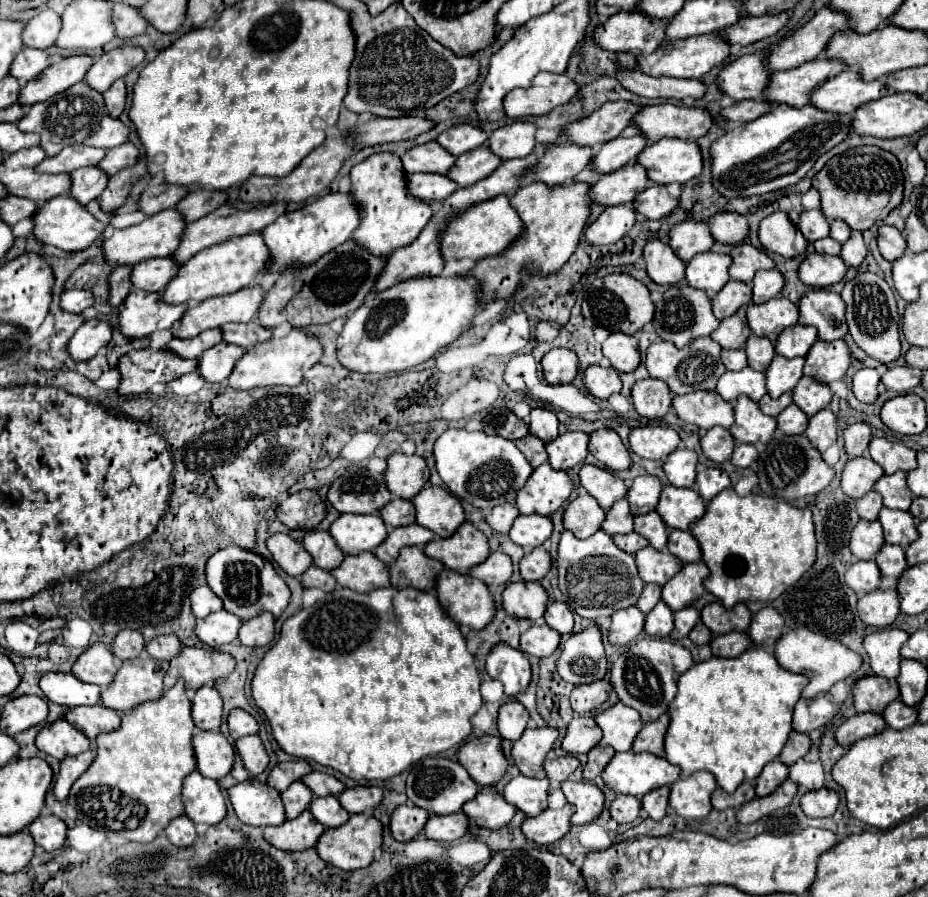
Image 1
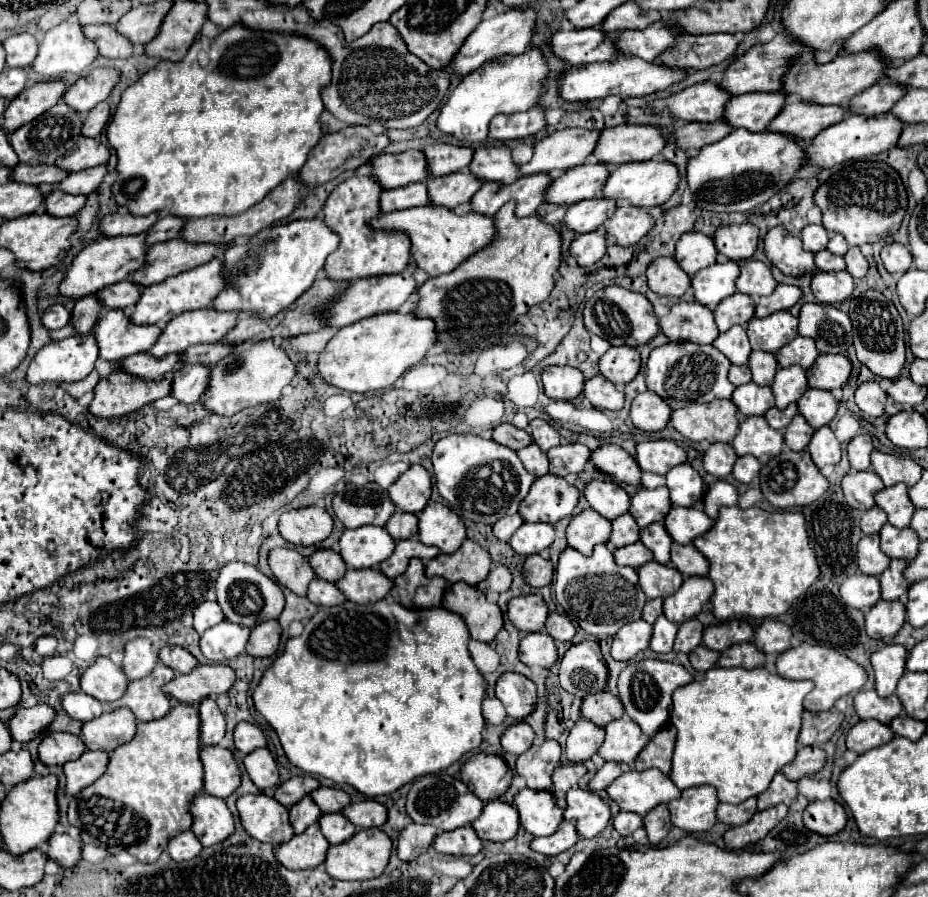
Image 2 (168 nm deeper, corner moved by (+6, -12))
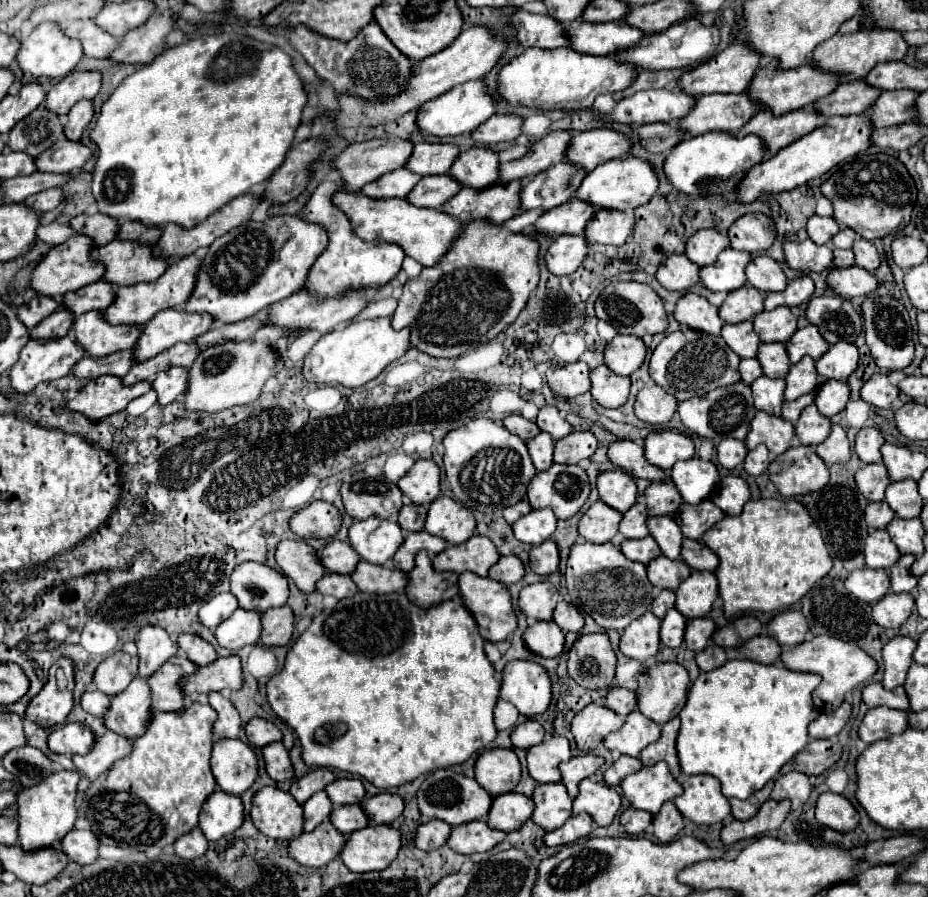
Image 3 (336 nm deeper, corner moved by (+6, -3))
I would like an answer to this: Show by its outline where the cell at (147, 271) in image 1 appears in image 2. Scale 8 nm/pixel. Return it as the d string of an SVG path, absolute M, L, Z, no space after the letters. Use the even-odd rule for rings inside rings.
M122 280L116 284L110 284L106 288L102 288L100 292L96 292L96 298L100 300L102 306L106 308L114 308L114 310L130 310L140 296L140 286L132 284L130 280Z

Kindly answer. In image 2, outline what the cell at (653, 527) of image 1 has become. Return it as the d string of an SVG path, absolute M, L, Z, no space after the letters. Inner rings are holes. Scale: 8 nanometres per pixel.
M654 522L654 524L646 526L646 528L642 528L640 542L648 550L652 550L656 562L670 564L670 546L672 546L672 540L670 540L670 534L666 532L662 522Z

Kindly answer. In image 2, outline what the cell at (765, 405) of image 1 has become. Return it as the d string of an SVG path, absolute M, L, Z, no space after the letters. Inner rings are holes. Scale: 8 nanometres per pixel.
M790 404L786 410L778 410L778 408L770 408L766 414L764 414L764 418L768 420L768 424L772 426L772 428L776 428L776 430L784 430L790 422L792 422L792 418L798 414L798 406L796 404Z

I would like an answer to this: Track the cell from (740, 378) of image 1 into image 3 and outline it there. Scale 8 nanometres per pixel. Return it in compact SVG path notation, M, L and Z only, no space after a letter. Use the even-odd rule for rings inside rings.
M758 377L750 389L754 397L754 407L762 409L770 415L780 415L780 407L784 401L784 379L770 379L770 377Z

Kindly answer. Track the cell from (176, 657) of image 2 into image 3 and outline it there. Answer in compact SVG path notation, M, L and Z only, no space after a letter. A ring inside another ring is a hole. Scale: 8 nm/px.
M182 633L182 635L178 635L176 643L178 643L178 649L182 649L188 655L188 659L198 667L208 665L218 657L216 649L210 643L206 643L204 639L200 639L198 635Z

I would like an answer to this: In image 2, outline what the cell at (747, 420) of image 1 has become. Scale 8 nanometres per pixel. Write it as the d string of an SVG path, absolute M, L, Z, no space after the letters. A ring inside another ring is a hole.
M748 416L740 422L738 434L732 442L738 456L752 454L756 458L774 458L782 452L784 434L766 424L762 416Z

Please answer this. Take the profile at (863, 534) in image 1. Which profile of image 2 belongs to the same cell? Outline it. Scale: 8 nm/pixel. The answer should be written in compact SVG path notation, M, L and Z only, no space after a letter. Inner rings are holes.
M862 536L862 540L858 542L858 568L864 574L880 576L888 568L888 564L890 558L880 550L880 536Z

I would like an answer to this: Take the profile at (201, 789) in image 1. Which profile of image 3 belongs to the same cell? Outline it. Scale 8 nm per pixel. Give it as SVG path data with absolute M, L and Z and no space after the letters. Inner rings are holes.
M216 789L200 811L200 831L206 839L216 841L232 831L236 831L244 821L244 807L240 797Z

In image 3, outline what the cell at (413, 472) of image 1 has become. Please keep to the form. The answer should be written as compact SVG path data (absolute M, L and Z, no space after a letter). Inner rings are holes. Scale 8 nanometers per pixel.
M418 459L398 487L412 503L430 505L440 493L440 469L432 459Z

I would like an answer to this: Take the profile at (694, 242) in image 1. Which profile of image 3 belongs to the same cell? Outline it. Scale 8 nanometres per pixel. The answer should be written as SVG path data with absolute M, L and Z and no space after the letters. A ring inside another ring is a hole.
M700 229L688 239L686 257L692 263L704 267L704 265L714 263L718 253L724 251L728 245L730 245L730 241L728 241L726 235L722 235L722 233L714 231L714 229Z

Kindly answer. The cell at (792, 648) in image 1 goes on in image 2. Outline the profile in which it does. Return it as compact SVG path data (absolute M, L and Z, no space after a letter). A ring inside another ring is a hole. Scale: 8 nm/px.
M800 644L796 648L790 648L782 652L776 660L776 670L782 678L788 680L812 680L816 688L810 692L804 708L810 712L824 712L834 706L834 702L850 692L858 692L866 684L866 672L860 664L850 660L848 656L842 656L840 652L826 648L826 646L814 646L814 644Z

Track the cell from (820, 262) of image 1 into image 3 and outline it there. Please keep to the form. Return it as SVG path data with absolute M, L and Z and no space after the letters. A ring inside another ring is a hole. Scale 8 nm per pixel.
M856 265L830 269L826 283L834 293L838 293L840 297L846 297L846 299L856 297L856 295L868 295L878 285L876 277L870 271L860 269Z

